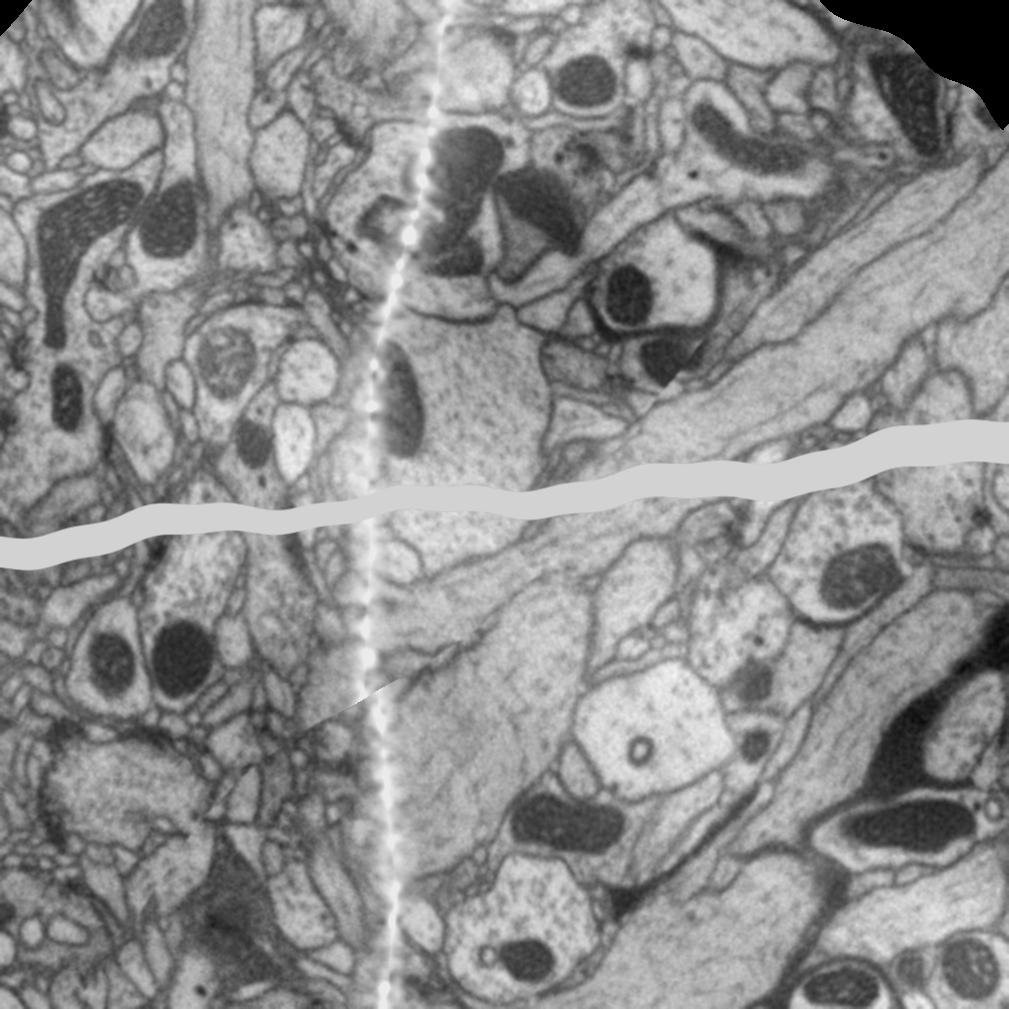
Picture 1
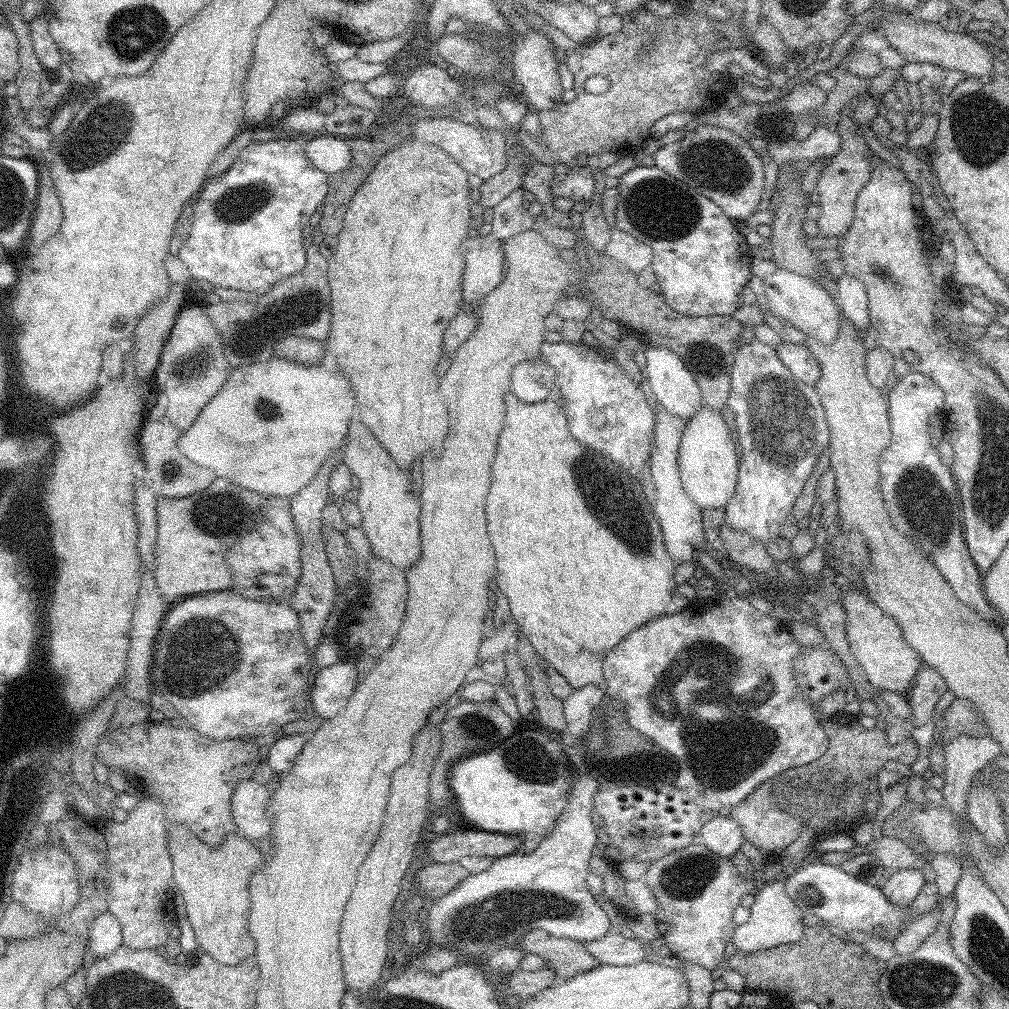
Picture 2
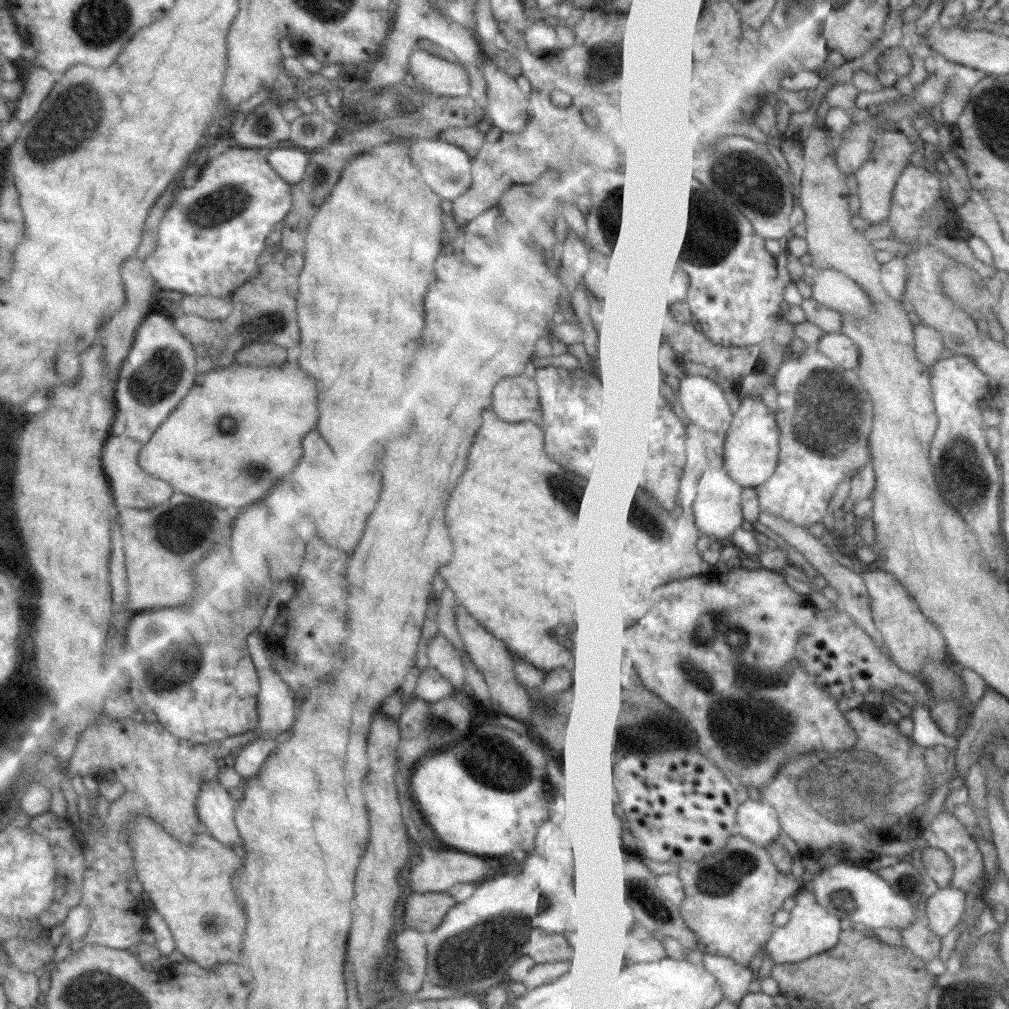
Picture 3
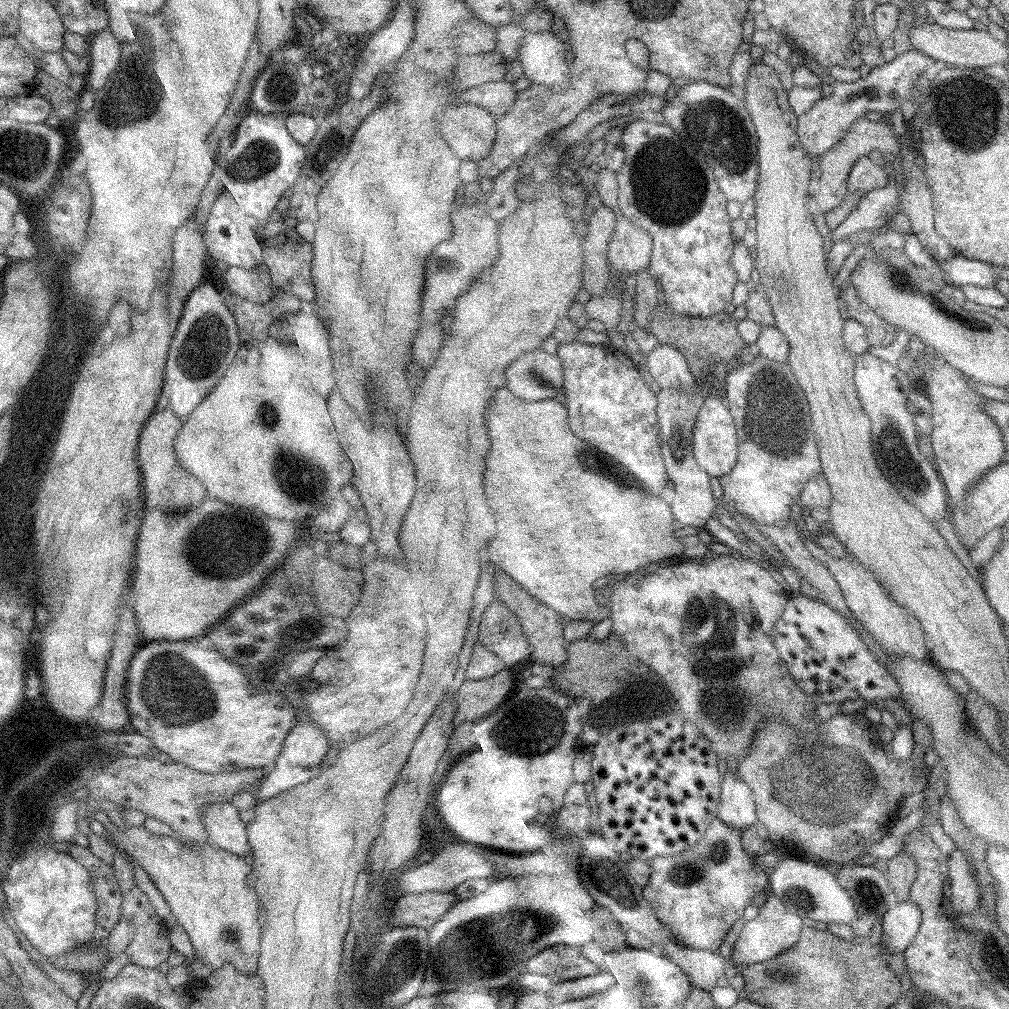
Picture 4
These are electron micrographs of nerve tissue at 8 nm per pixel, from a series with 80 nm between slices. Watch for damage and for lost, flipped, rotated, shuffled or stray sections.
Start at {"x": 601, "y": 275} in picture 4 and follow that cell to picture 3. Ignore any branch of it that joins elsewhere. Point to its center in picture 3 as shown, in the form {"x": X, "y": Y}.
{"x": 575, "y": 262}

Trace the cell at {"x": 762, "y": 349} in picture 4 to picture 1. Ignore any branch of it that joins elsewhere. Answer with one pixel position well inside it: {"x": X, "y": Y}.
{"x": 180, "y": 383}

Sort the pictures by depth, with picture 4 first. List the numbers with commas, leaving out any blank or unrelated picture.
4, 3, 2, 1

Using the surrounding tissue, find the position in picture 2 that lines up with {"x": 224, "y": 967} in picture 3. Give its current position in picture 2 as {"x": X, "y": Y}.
{"x": 236, "y": 953}

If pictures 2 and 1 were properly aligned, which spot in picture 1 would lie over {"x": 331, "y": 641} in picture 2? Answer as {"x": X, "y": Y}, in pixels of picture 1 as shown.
{"x": 760, "y": 530}

